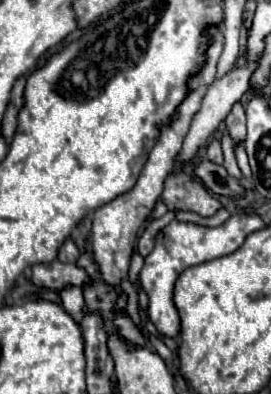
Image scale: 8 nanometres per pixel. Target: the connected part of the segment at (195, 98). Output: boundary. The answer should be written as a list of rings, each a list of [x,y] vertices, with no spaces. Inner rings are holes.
[[[211,27],[207,29],[207,33],[211,35],[211,47],[207,49],[207,63],[201,67],[201,71],[189,81],[189,95],[187,99],[179,105],[177,109],[177,117],[171,125],[165,125],[161,127],[161,135],[159,135],[159,141],[157,145],[153,147],[135,187],[131,191],[127,191],[125,195],[119,195],[115,197],[113,201],[109,201],[107,205],[95,209],[95,215],[93,215],[93,235],[91,235],[91,249],[93,249],[93,257],[95,257],[95,263],[99,267],[99,277],[117,291],[117,299],[115,299],[115,317],[113,317],[113,325],[115,325],[115,331],[119,333],[119,337],[123,337],[127,343],[133,343],[135,347],[143,347],[145,345],[145,339],[139,331],[139,327],[133,323],[133,319],[129,317],[127,313],[127,295],[125,291],[119,287],[123,279],[127,279],[127,273],[129,273],[129,261],[131,261],[131,253],[133,253],[133,245],[135,245],[135,239],[137,239],[137,231],[139,227],[143,225],[143,221],[147,219],[147,215],[153,211],[157,199],[161,197],[161,191],[163,191],[163,181],[167,179],[167,175],[171,173],[171,169],[175,167],[175,155],[179,153],[181,149],[181,143],[183,143],[183,137],[187,135],[187,129],[189,129],[189,123],[191,123],[191,117],[199,111],[199,105],[201,105],[201,99],[203,99],[203,93],[207,89],[209,83],[215,81],[215,65],[217,65],[217,59],[223,51],[223,31],[221,27]]]

